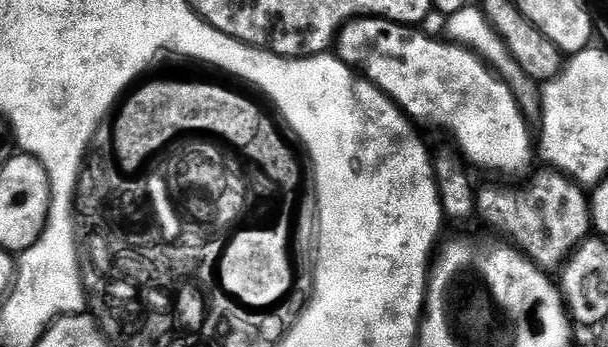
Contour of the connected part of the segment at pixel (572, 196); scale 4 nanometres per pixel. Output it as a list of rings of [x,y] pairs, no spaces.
[[[556,170],[534,171],[526,188],[481,188],[475,192],[475,212],[489,228],[502,232],[522,253],[538,258],[557,244],[561,232],[584,237],[589,224],[586,193],[568,176]]]

